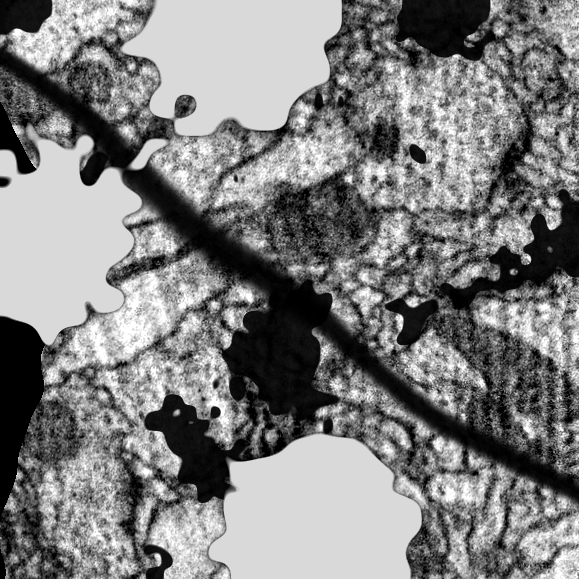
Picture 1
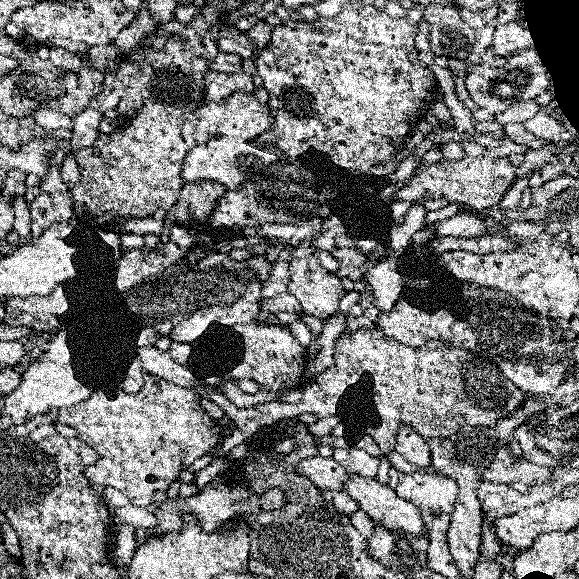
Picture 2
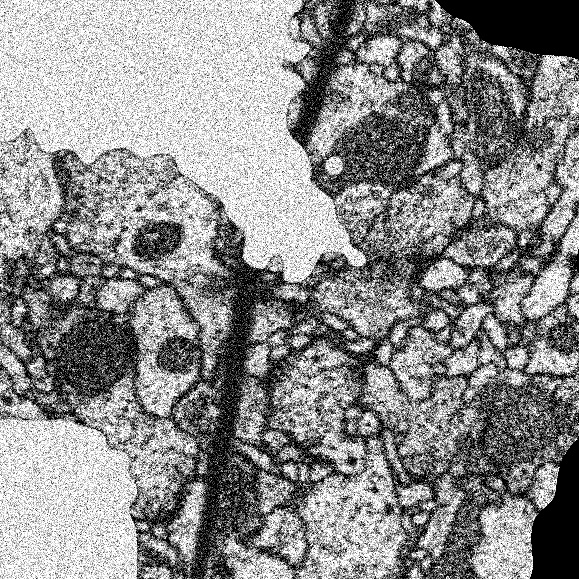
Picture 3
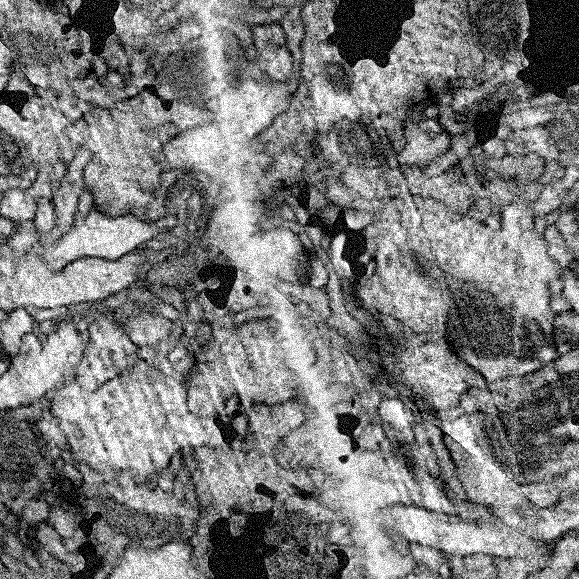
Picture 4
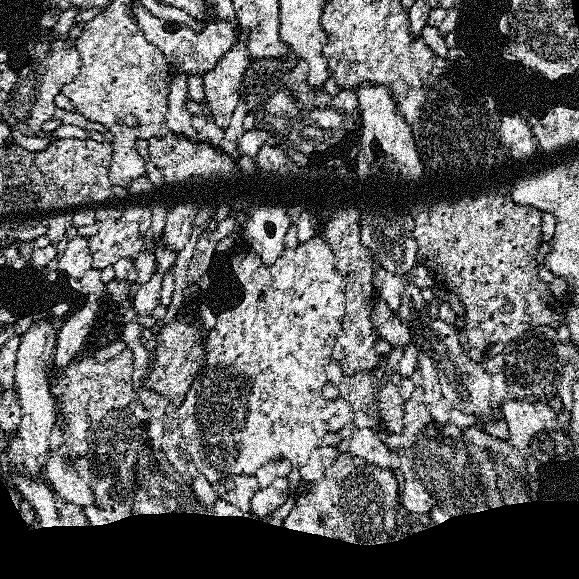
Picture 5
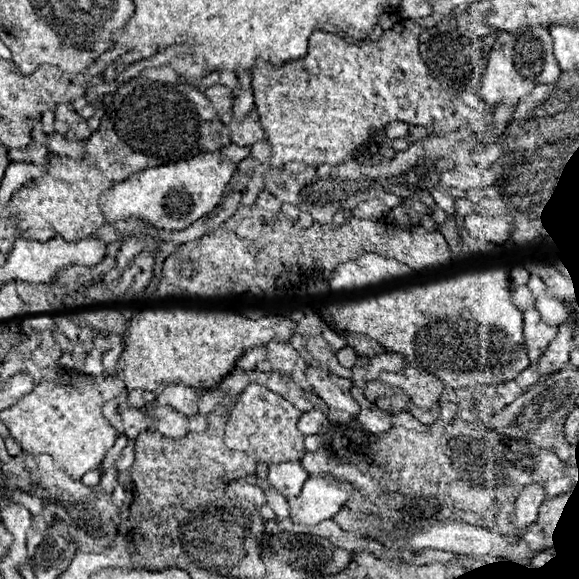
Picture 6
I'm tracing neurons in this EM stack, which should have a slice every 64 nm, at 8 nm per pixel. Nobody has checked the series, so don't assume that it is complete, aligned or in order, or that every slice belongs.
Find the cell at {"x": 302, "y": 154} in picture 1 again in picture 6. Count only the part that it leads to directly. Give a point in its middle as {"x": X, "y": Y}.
{"x": 168, "y": 197}

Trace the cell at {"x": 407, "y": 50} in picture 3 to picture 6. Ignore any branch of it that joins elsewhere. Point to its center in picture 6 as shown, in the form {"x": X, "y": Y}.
{"x": 537, "y": 338}

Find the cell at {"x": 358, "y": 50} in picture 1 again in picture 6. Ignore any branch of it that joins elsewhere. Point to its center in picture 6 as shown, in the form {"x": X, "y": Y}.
{"x": 242, "y": 104}

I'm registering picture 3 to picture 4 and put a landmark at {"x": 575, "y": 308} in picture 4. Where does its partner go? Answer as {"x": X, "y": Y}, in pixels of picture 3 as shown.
{"x": 397, "y": 54}

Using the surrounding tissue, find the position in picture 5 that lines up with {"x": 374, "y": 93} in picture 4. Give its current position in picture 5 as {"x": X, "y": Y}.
{"x": 434, "y": 230}

